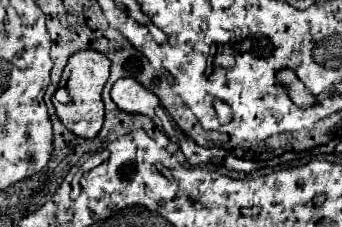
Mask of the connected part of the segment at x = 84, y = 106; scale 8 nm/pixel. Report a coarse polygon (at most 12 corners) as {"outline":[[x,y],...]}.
{"outline":[[96,50],[72,54],[64,72],[68,104],[58,118],[80,138],[104,122],[110,62]]}

